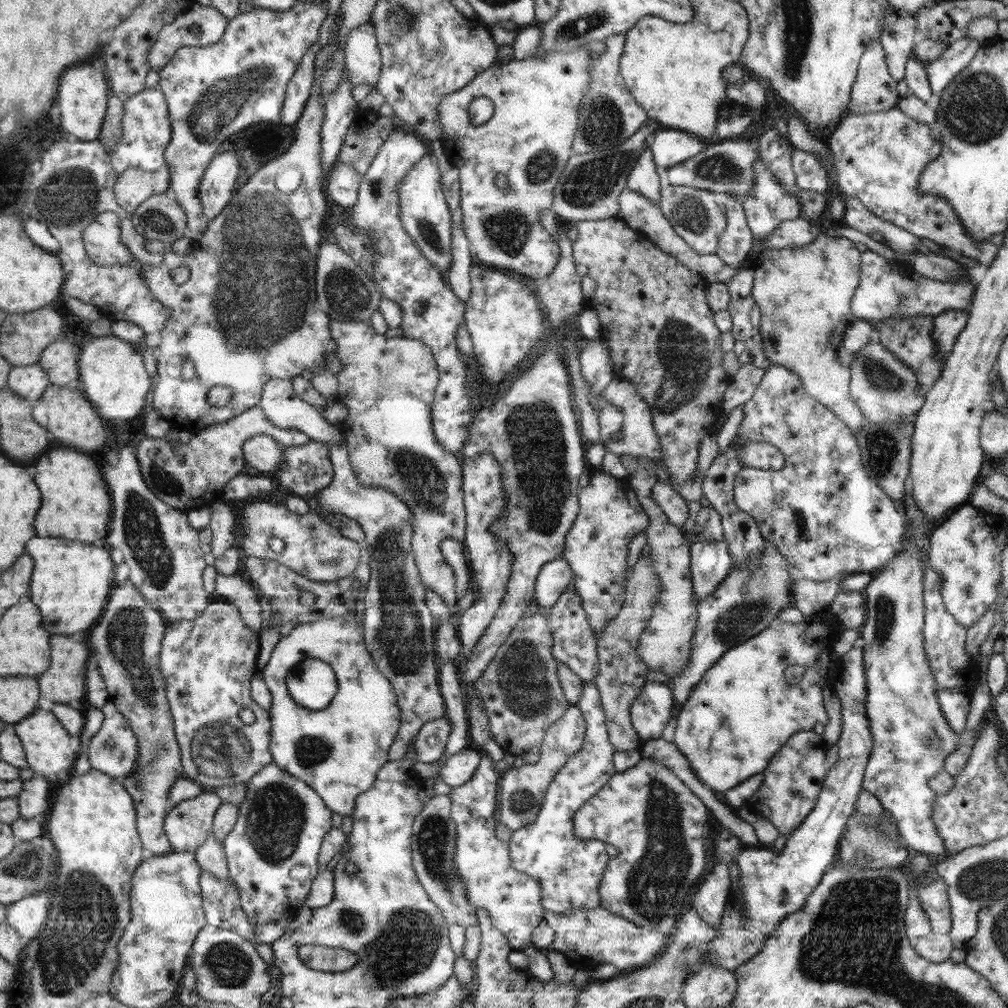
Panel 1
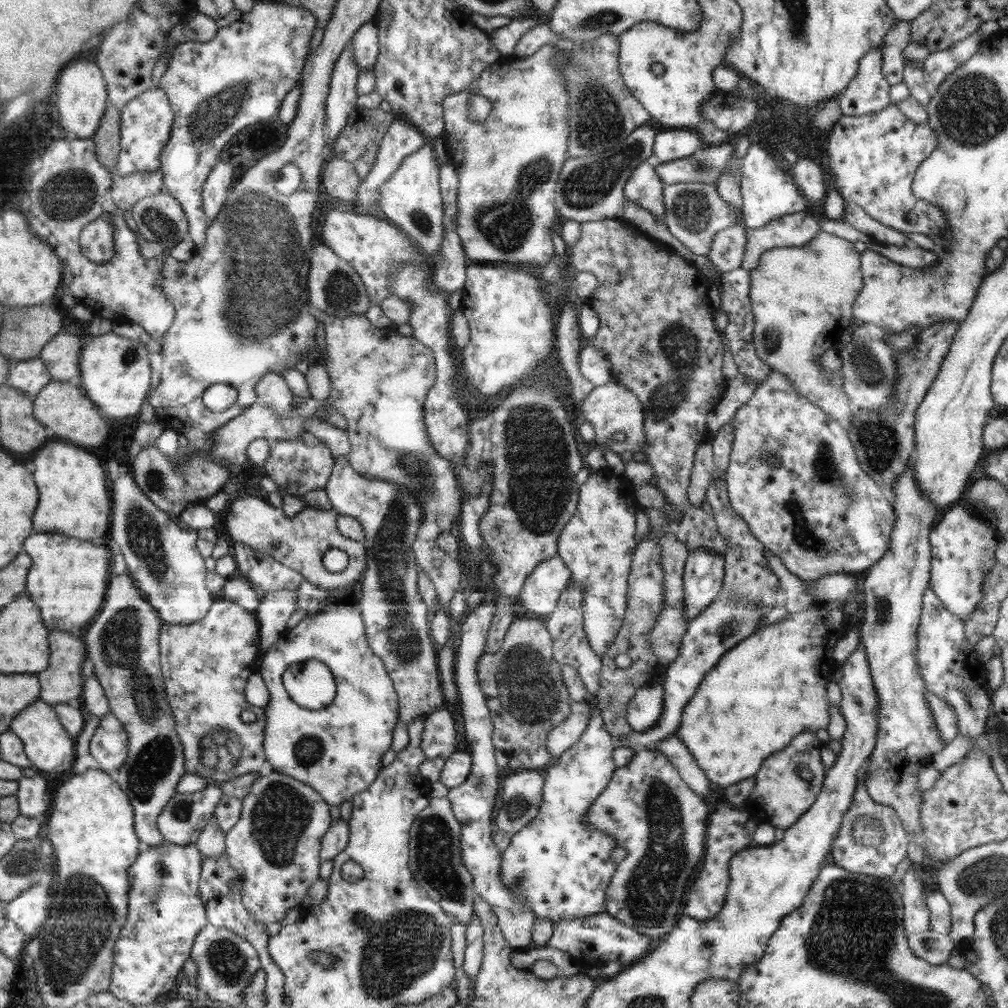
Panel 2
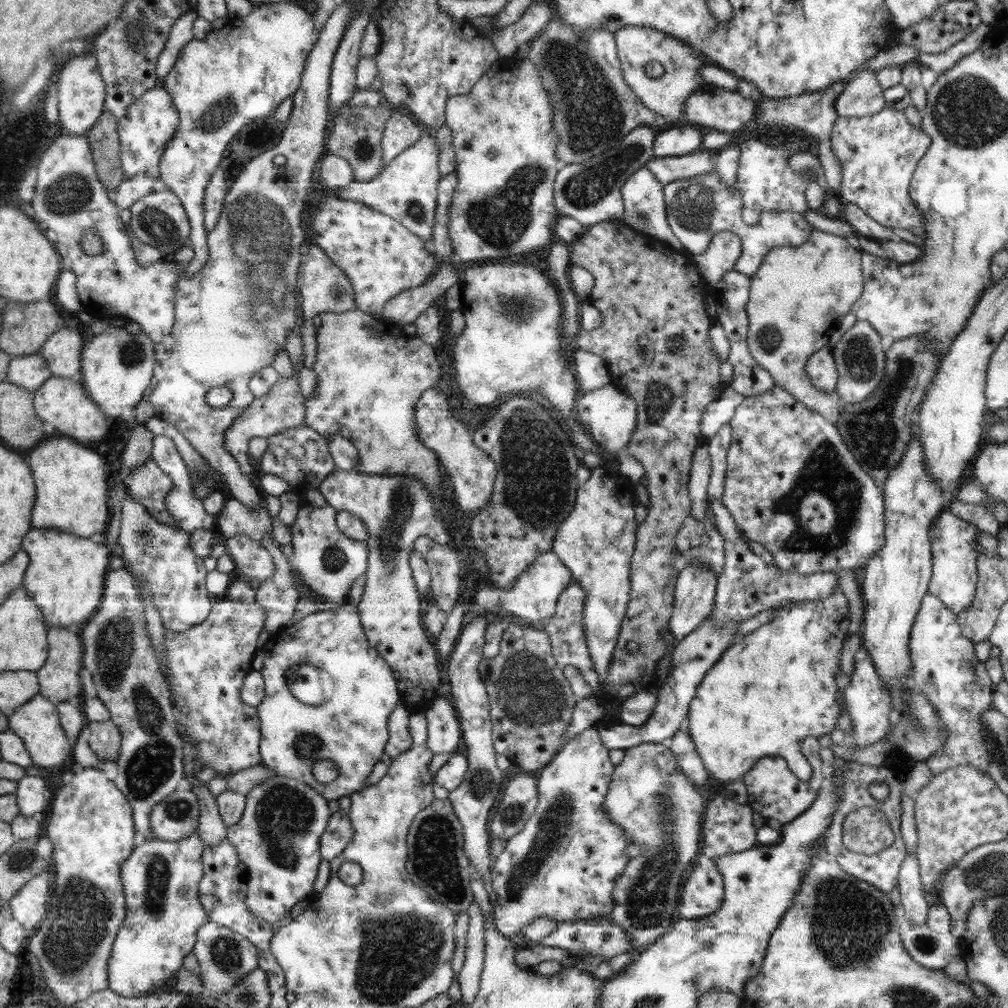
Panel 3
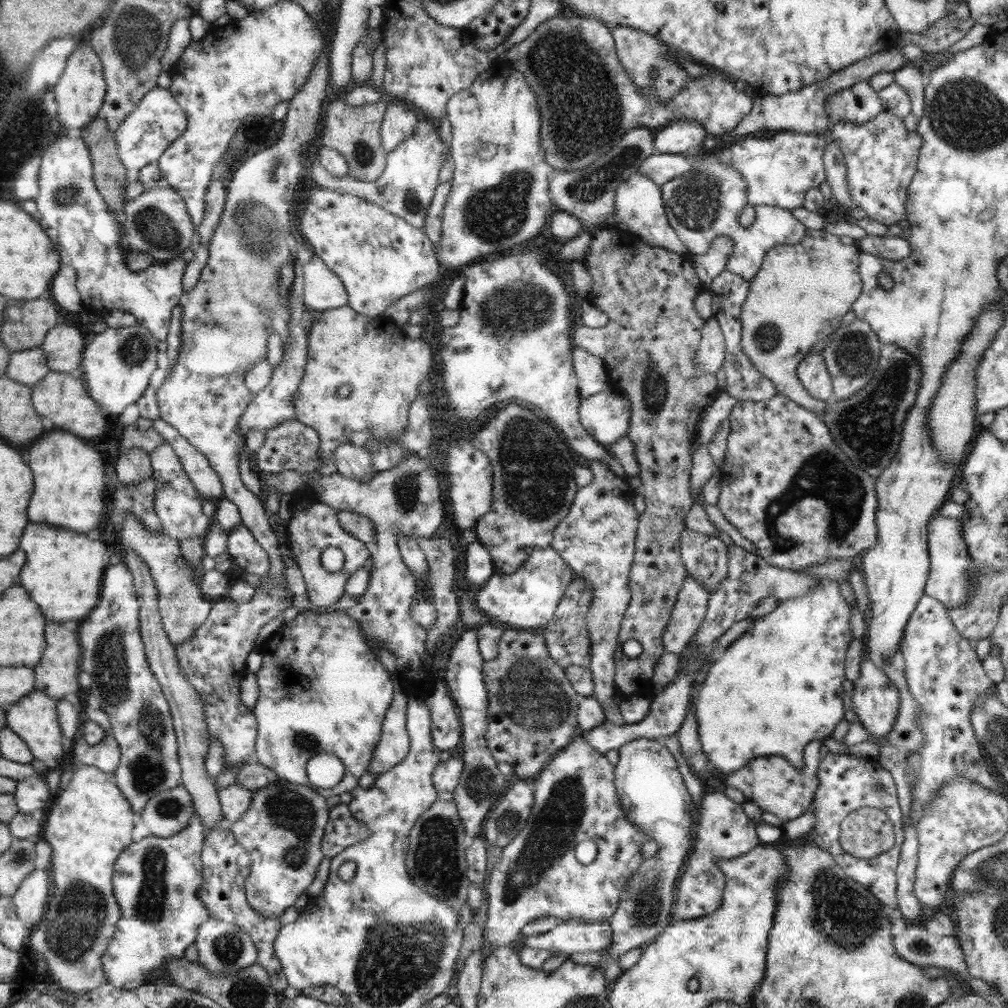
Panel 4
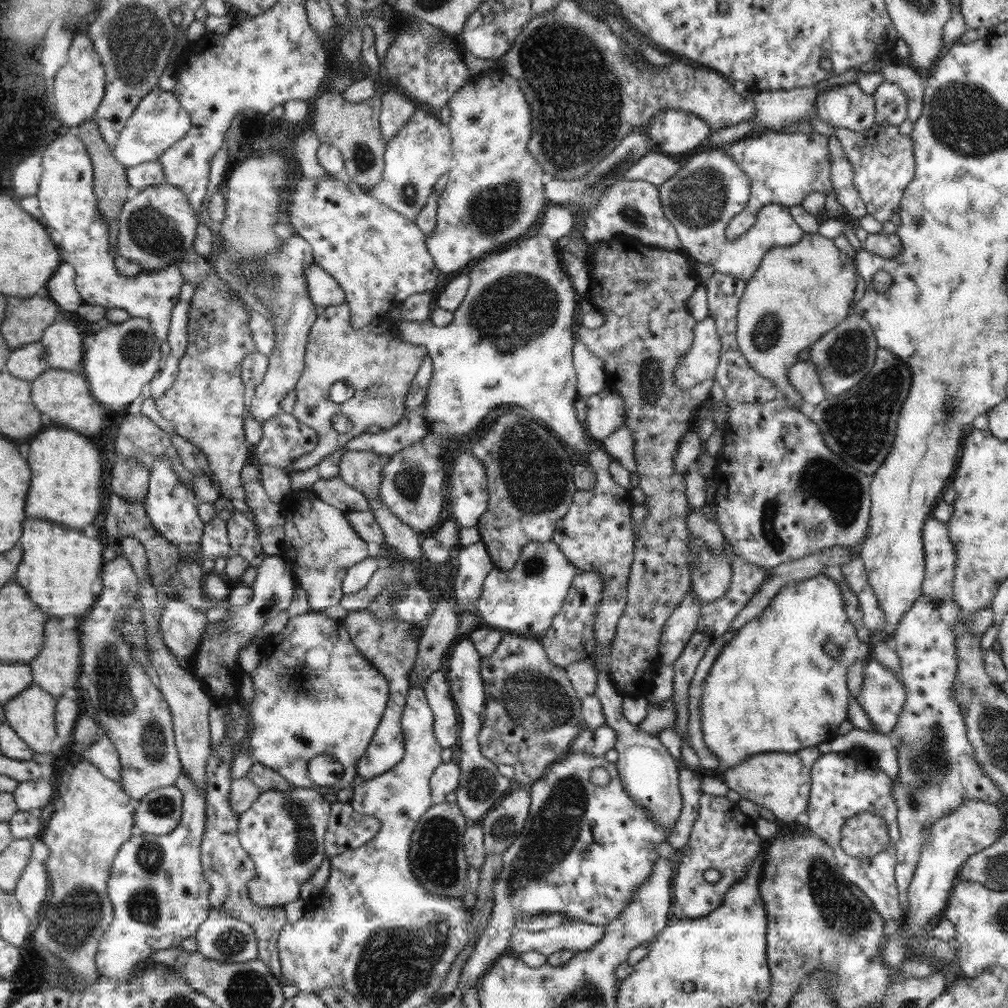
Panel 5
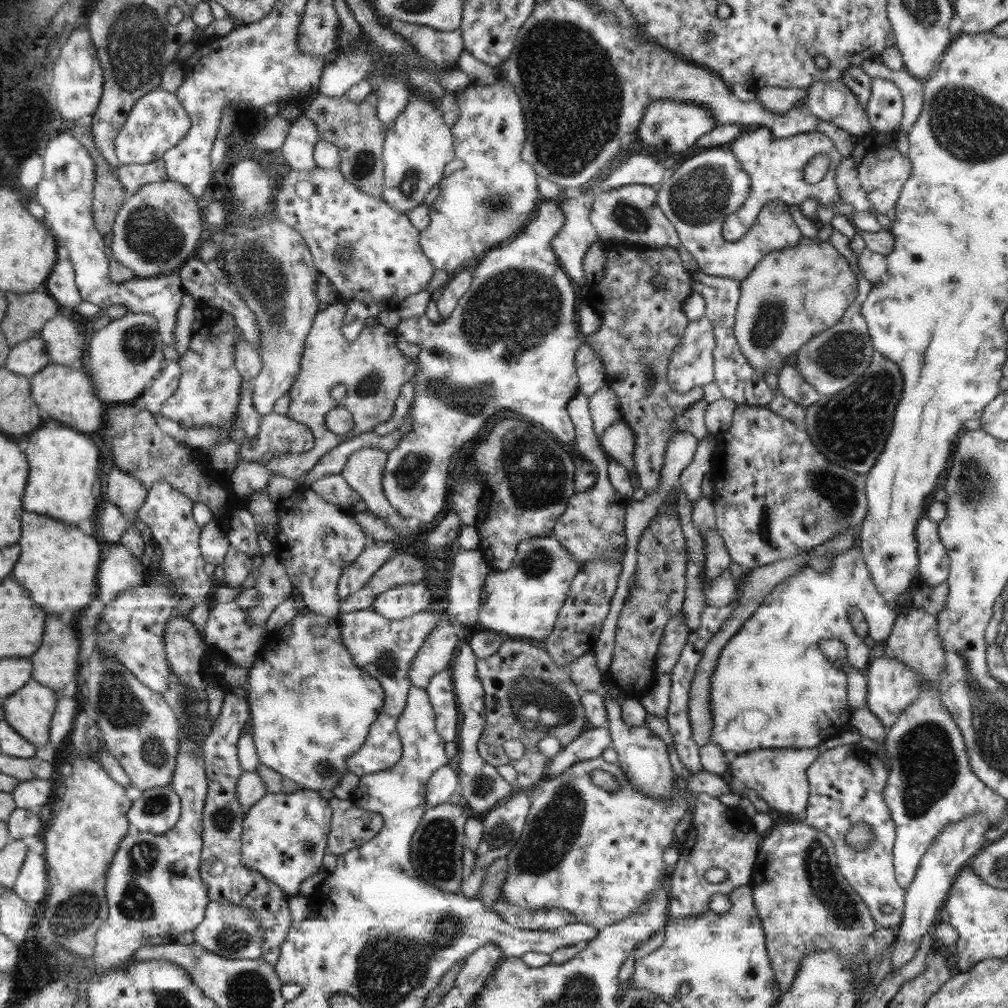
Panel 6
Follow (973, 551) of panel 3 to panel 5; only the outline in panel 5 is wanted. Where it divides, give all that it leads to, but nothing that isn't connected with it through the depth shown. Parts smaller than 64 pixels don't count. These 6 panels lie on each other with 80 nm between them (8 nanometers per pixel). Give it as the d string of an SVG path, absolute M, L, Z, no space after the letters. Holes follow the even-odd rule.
M933 516L925 520L922 527L925 554L925 576L922 592L938 601L953 600L956 549L949 540L947 523Z

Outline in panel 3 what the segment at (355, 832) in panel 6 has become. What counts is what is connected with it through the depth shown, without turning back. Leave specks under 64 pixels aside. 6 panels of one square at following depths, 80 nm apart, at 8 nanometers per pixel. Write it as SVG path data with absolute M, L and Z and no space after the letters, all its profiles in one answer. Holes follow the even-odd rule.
M338 810L331 814L326 830L320 840L320 855L326 861L336 859L336 856L346 849L352 841L355 830L352 828L348 814L344 810Z

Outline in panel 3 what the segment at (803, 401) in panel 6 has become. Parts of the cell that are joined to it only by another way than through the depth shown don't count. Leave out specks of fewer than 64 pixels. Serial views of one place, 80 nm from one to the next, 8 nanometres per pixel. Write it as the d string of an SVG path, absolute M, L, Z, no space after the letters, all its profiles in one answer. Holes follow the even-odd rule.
M830 346L821 348L810 355L806 365L806 375L818 390L828 393L835 390L838 371L836 371L836 361Z

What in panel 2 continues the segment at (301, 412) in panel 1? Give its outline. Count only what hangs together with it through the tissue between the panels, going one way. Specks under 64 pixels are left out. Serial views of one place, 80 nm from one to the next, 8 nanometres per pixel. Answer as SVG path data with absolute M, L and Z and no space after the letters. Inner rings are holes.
M268 372L256 383L257 401L270 405L279 417L287 417L295 409L296 396L290 390L288 383L281 374ZM313 414L307 420L305 431L310 432L312 436L316 436L316 439L320 440L331 451L334 458L349 456L351 445L346 430L338 429Z

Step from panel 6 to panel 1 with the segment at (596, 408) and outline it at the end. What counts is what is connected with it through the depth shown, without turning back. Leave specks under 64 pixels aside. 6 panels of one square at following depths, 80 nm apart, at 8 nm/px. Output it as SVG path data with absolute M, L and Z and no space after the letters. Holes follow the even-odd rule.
M614 378L603 391L600 392L599 398L590 402L590 406L597 407L599 410L600 438L608 453L613 452L618 456L628 454L628 456L648 457L654 459L656 464L661 464L663 454L661 446L658 443L658 435L654 431L653 414L651 407L643 399L643 396L637 391L636 385L629 382L628 379ZM607 400L609 403L603 403ZM620 432L622 438L613 440L613 436Z

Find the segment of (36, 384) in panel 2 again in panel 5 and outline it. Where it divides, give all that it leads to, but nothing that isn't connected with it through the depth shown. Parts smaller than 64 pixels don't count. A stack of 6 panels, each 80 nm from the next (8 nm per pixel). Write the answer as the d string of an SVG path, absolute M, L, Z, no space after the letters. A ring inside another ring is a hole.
M41 341L11 349L6 366L8 374L32 382L49 369Z

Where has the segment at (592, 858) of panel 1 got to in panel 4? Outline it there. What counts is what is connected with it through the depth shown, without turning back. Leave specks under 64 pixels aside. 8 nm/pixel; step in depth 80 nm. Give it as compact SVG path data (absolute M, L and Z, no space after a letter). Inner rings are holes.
M580 732L531 782L534 792L531 817L518 836L503 848L489 877L487 893L490 903L481 950L485 955L495 946L517 940L522 936L521 929L526 924L541 917L552 917L563 922L579 920L586 923L608 923L616 913L628 879L642 864L640 849L652 838L636 824L632 824L622 812L614 788L614 767L604 752L598 752L587 743L585 732ZM582 841L592 841L598 847L598 855L590 864L582 864L576 859L576 846Z

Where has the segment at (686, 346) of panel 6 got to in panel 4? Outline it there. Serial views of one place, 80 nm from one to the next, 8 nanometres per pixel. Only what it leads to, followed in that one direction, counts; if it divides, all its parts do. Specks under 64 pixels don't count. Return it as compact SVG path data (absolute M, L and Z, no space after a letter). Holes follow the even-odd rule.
M714 317L706 319L702 328L702 340L696 355L696 365L704 373L716 375L724 364L726 339Z

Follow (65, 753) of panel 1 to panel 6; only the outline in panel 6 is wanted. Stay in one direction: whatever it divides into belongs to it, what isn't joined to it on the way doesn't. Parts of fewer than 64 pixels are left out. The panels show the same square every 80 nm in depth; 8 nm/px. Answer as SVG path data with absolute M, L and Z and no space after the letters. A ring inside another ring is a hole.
M30 679L22 688L1 700L3 719L36 748L46 746L57 699L57 693L51 688Z

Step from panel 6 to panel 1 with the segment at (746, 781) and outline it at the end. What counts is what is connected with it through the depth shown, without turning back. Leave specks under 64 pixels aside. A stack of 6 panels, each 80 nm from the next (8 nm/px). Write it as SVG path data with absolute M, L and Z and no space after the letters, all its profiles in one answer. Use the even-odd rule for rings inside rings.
M819 729L795 732L776 751L763 770L763 784L754 792L747 805L788 836L804 822L816 806L830 765L826 761L827 745Z

